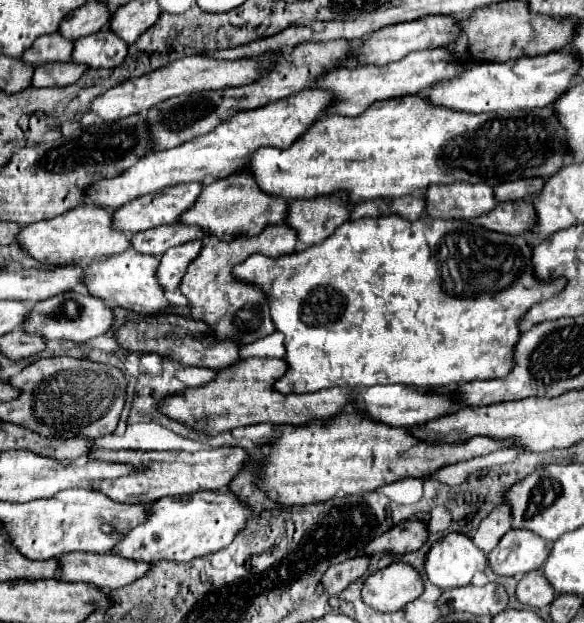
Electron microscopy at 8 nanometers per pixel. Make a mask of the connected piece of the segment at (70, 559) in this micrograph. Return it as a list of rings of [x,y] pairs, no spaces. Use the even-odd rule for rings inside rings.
[[[70,553],[58,559],[62,581],[82,581],[92,583],[100,589],[122,589],[128,583],[144,577],[152,563],[124,559],[118,555],[100,553]]]

